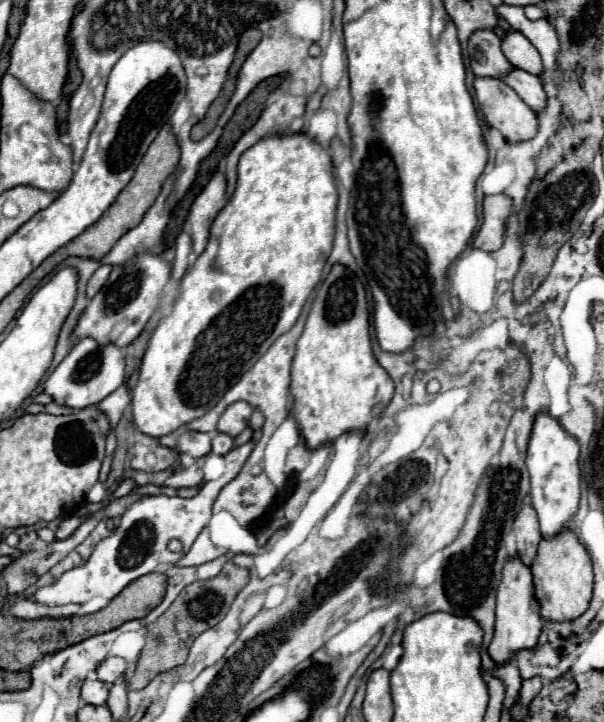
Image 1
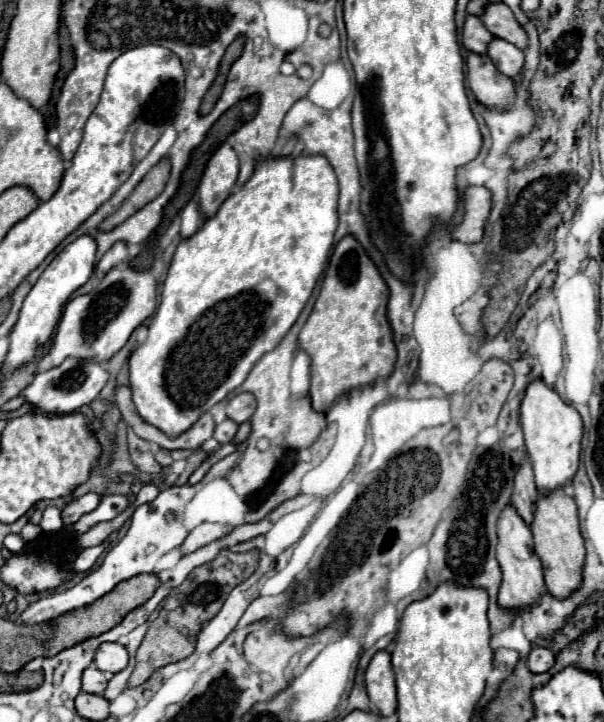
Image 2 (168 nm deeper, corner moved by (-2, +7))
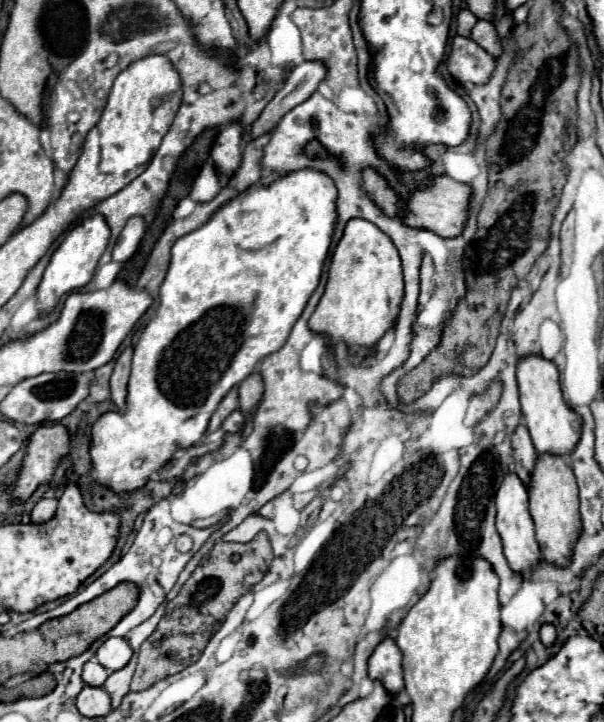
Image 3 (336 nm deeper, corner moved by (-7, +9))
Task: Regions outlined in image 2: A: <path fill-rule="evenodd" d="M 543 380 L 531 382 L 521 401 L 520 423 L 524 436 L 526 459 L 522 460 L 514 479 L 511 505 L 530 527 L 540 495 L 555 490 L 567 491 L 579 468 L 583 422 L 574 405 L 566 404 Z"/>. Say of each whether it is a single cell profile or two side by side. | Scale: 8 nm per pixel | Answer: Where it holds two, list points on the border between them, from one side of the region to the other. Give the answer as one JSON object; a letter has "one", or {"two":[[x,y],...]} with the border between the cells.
{"A":{"two":[[526,459],[531,465],[536,490],[539,495]]}}

